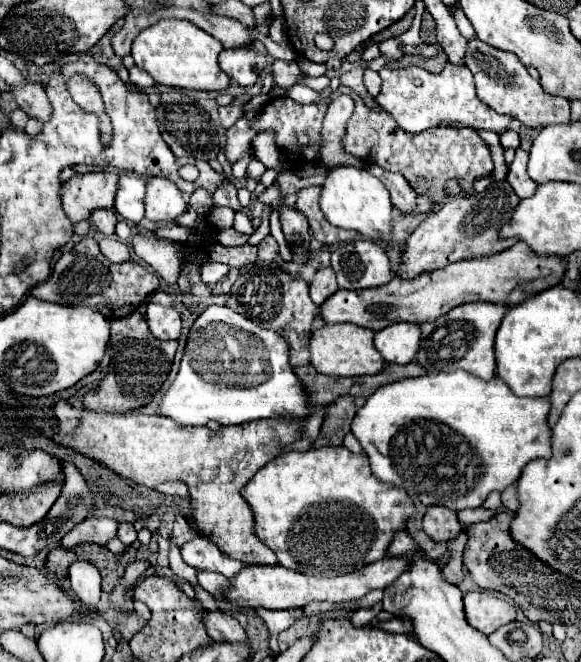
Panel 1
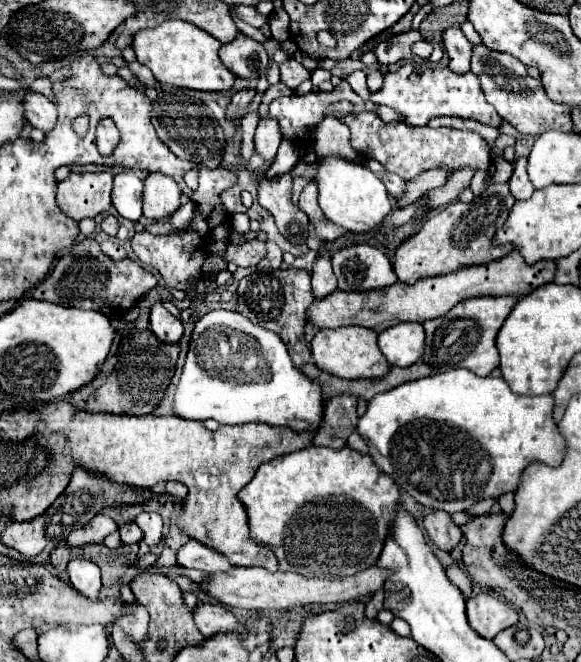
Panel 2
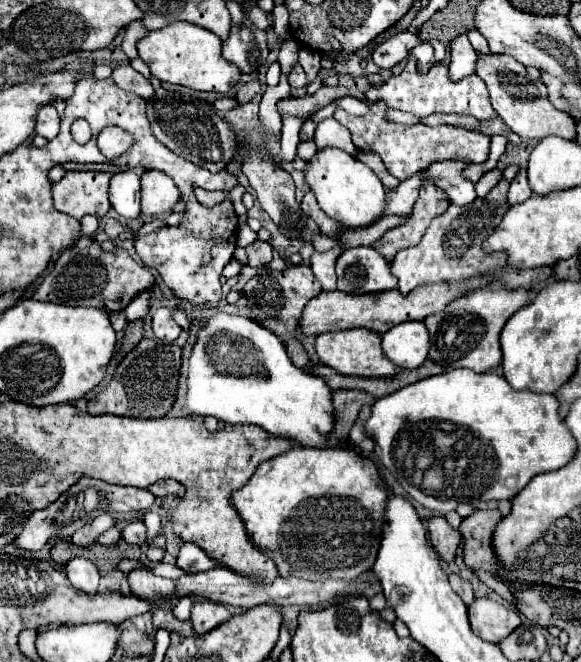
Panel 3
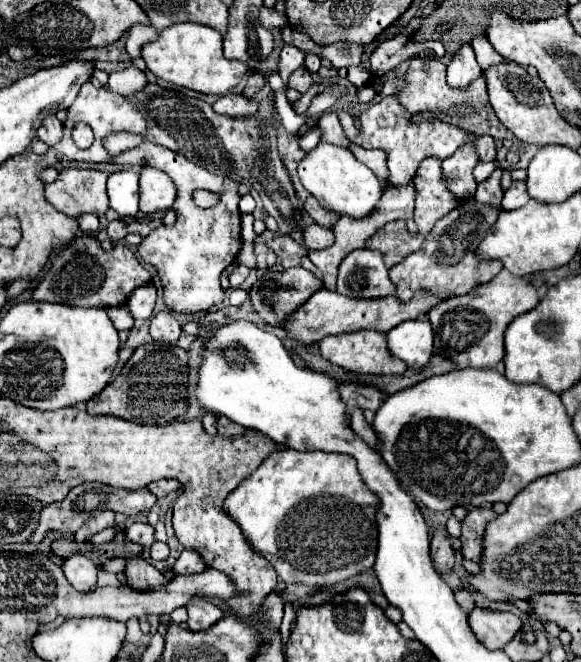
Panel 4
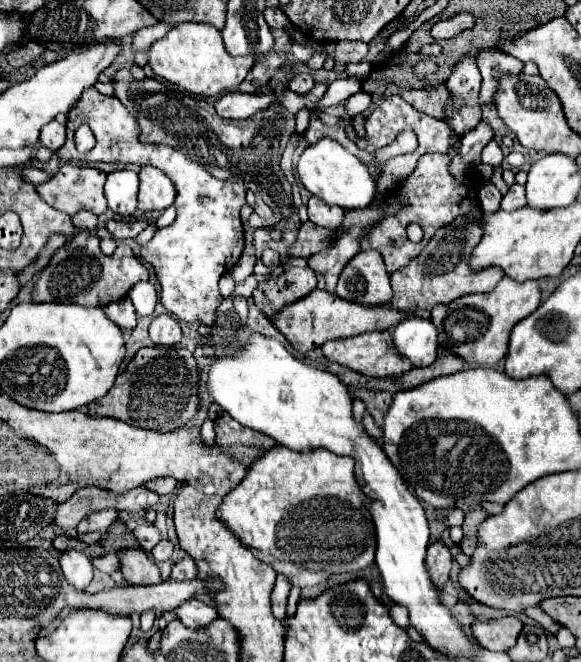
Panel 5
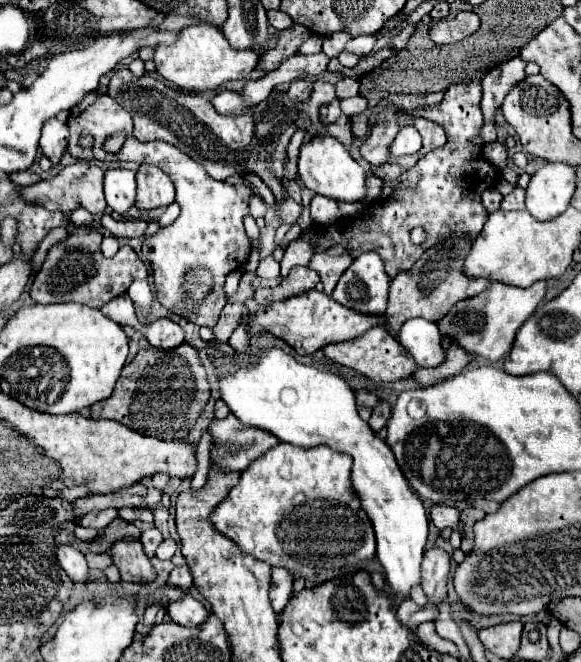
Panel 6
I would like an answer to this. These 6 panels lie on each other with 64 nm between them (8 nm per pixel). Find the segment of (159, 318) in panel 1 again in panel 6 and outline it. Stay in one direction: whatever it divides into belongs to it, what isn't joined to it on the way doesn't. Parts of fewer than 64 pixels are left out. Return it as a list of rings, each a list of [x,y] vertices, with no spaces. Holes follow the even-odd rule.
[[[160,318],[154,320],[146,326],[140,328],[144,338],[160,350],[170,350],[170,348],[178,348],[184,342],[184,332],[178,326],[178,322],[174,322],[172,318]]]

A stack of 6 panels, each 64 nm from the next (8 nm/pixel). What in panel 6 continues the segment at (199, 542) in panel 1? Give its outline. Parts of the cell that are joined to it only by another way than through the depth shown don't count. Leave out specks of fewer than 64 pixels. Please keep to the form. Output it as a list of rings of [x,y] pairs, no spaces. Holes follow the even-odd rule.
[[[176,566],[170,572],[170,578],[166,584],[172,584],[172,588],[184,588],[188,590],[192,586],[192,574],[188,570],[188,566]]]

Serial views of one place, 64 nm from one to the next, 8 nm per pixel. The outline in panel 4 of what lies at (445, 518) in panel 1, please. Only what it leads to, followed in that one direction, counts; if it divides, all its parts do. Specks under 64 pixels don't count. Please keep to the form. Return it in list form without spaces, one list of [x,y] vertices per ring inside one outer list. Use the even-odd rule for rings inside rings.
[[[438,528],[434,532],[430,550],[432,550],[432,562],[434,562],[436,572],[444,574],[454,566],[454,550],[450,546],[450,536],[448,536],[446,528]]]

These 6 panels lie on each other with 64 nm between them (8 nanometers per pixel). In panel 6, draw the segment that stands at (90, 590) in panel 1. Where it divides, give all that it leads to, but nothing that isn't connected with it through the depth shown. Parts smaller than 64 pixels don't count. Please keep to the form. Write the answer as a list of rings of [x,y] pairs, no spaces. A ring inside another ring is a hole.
[[[56,546],[56,558],[60,566],[66,570],[72,582],[84,584],[88,580],[88,564],[84,560],[84,554],[72,546]]]

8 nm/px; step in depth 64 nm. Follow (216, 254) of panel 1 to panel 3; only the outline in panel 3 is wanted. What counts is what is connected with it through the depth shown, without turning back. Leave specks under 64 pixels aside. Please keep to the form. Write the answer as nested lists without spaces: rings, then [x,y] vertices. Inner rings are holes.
[[[256,240],[250,246],[246,246],[246,252],[248,252],[248,258],[250,258],[250,266],[252,268],[266,266],[272,260],[272,248],[270,248],[268,242],[262,242],[262,240]]]

